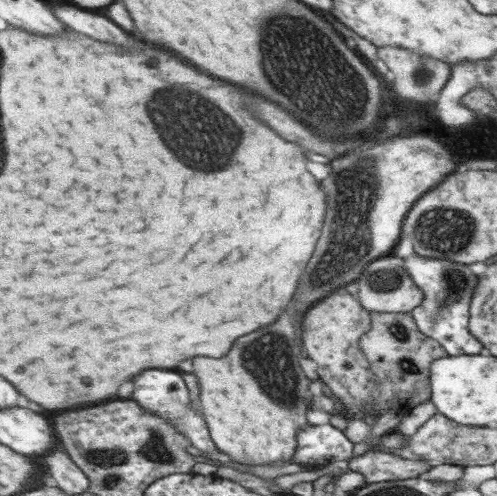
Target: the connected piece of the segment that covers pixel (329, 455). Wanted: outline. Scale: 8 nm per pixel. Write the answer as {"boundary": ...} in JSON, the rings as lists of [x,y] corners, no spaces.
{"boundary":[[[312,422],[309,426],[300,430],[300,444],[297,450],[287,462],[295,464],[307,464],[307,466],[327,465],[334,460],[347,460],[352,456],[353,443],[345,438],[343,431],[329,425],[328,422]]]}

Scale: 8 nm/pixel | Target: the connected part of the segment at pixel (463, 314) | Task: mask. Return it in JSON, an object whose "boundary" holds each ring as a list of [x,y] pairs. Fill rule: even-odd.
{"boundary":[[[414,253],[401,260],[405,271],[422,294],[422,302],[409,312],[416,322],[416,328],[436,340],[449,356],[479,354],[481,344],[467,332],[467,304],[475,286],[475,276],[469,272],[467,265],[421,258]]]}

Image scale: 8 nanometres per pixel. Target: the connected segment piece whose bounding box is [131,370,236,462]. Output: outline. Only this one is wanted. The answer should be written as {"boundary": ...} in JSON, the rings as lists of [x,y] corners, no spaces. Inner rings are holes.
{"boundary":[[[149,370],[149,372],[141,372],[141,376],[137,376],[137,380],[133,380],[133,394],[131,400],[137,400],[141,409],[153,413],[153,415],[161,417],[169,417],[173,424],[177,425],[183,435],[187,435],[187,440],[193,443],[193,446],[203,452],[203,457],[216,460],[218,462],[235,462],[235,457],[224,449],[219,448],[217,444],[213,444],[213,439],[209,436],[208,428],[205,428],[201,416],[191,408],[189,404],[189,396],[187,396],[187,388],[181,380],[181,376],[177,372],[169,372],[169,370]]]}

